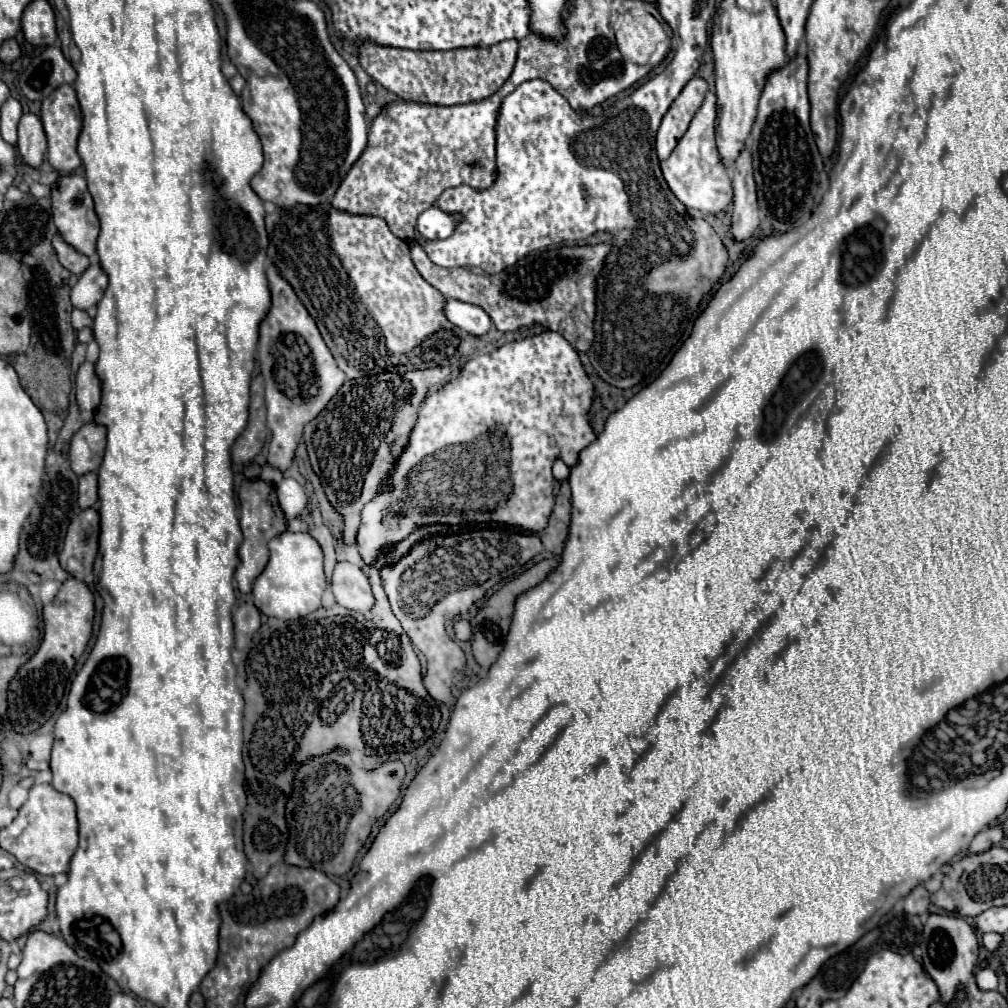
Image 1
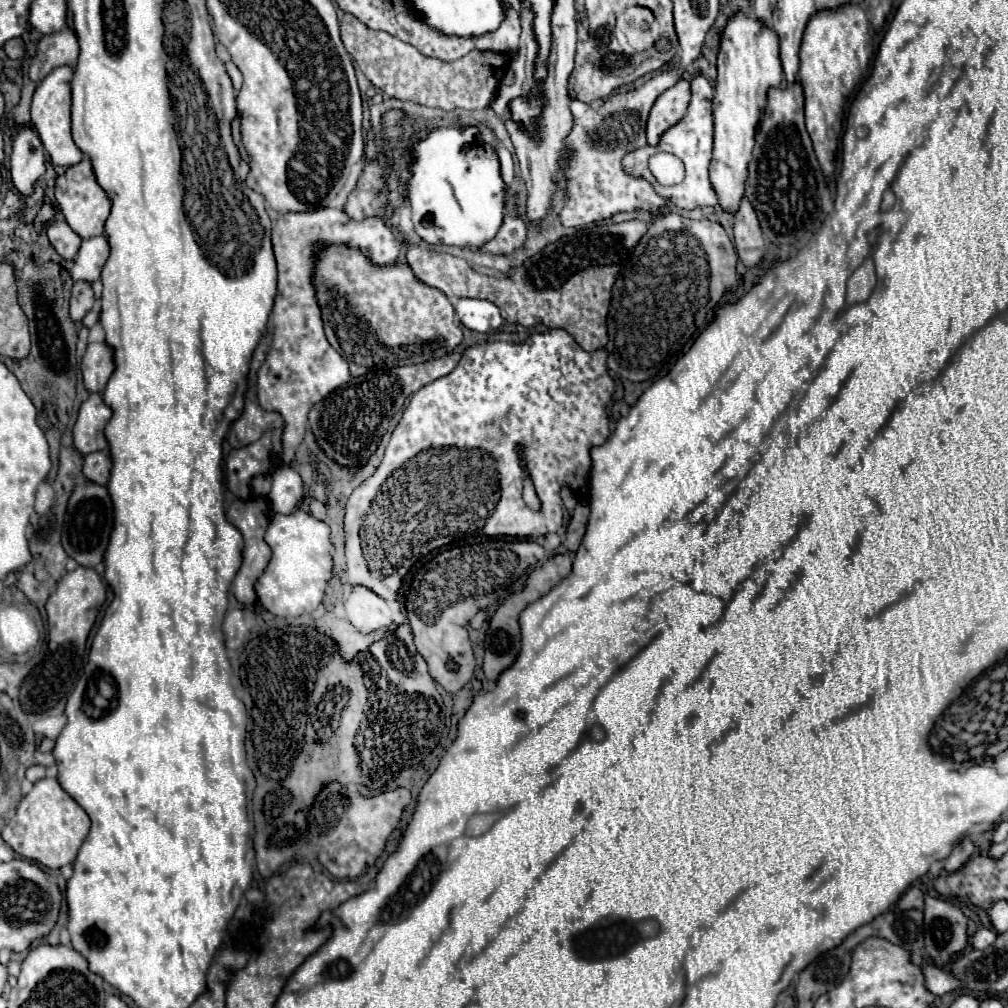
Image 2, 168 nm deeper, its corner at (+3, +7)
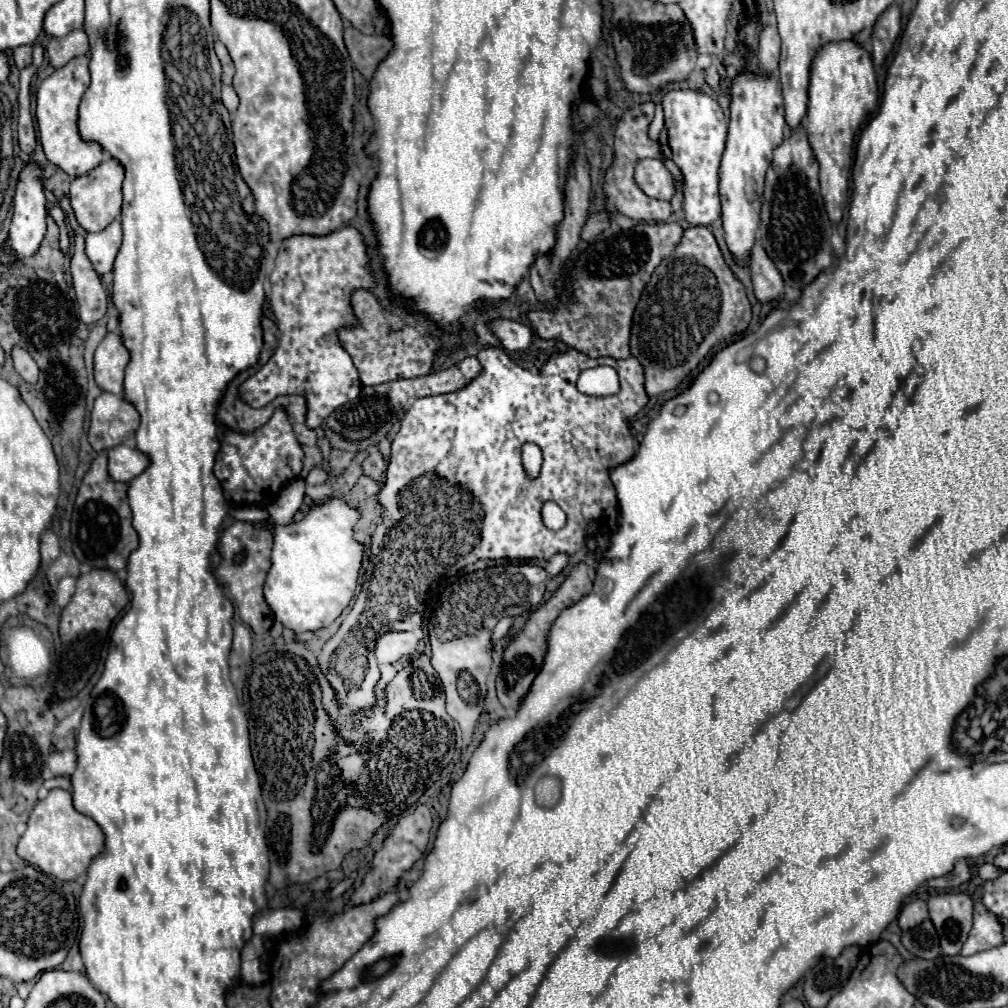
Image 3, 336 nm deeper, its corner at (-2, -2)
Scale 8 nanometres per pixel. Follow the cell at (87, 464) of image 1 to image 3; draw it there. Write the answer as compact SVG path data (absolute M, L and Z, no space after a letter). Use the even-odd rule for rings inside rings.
M102 393L90 413L88 441L96 453L102 453L116 445L130 443L138 425L138 411L122 395Z

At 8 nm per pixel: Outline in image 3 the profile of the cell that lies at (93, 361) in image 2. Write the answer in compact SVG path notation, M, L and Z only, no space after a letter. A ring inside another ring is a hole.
M108 333L94 353L94 379L102 391L120 395L124 369L130 361L128 351L120 341L120 333Z

